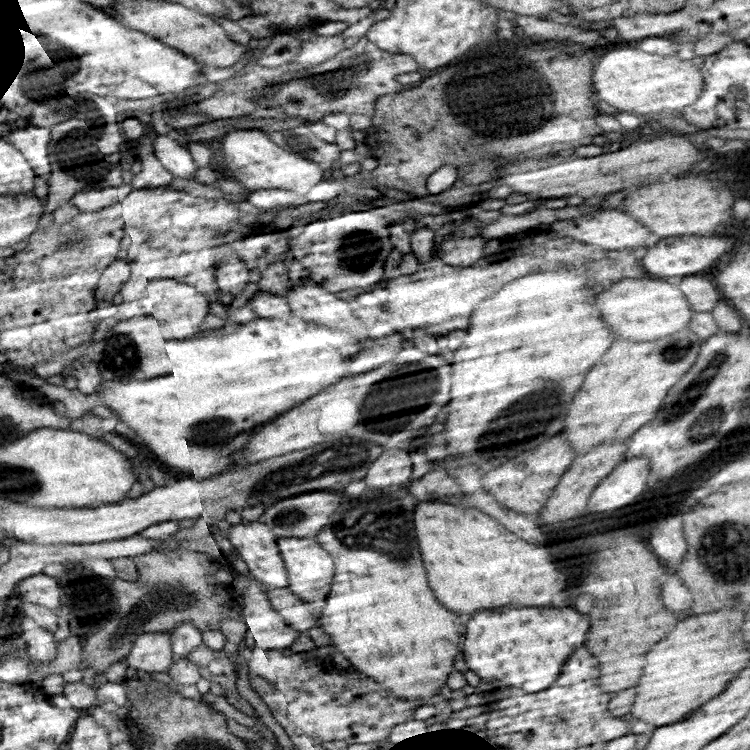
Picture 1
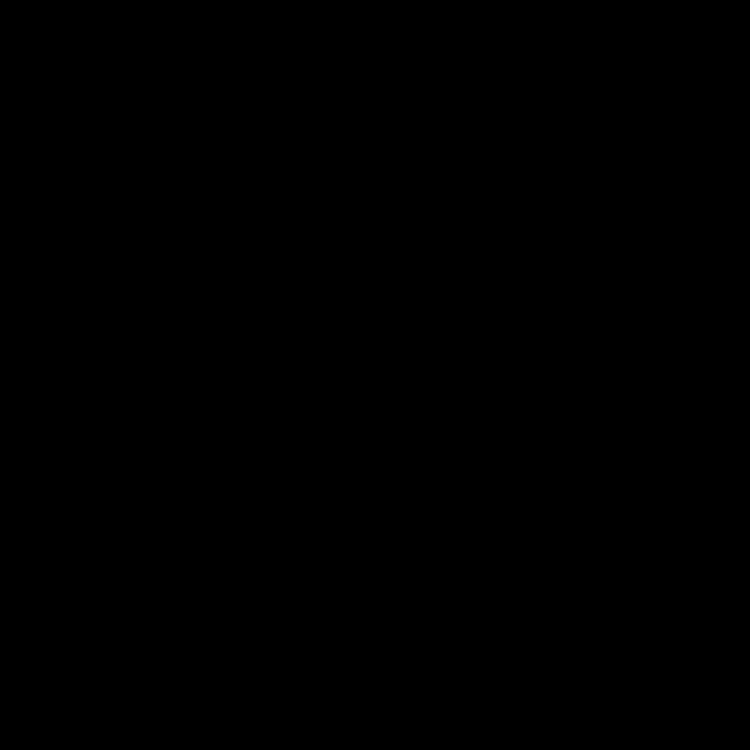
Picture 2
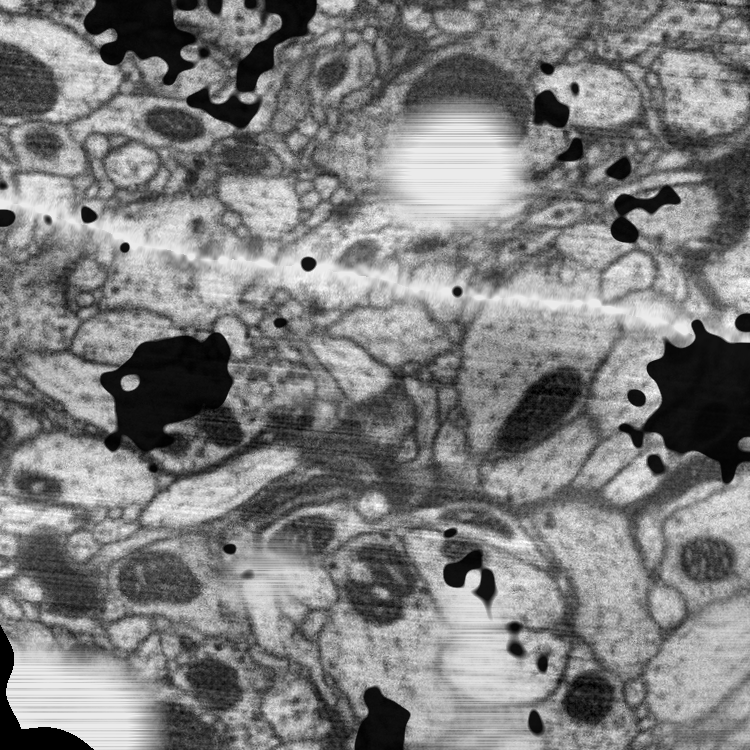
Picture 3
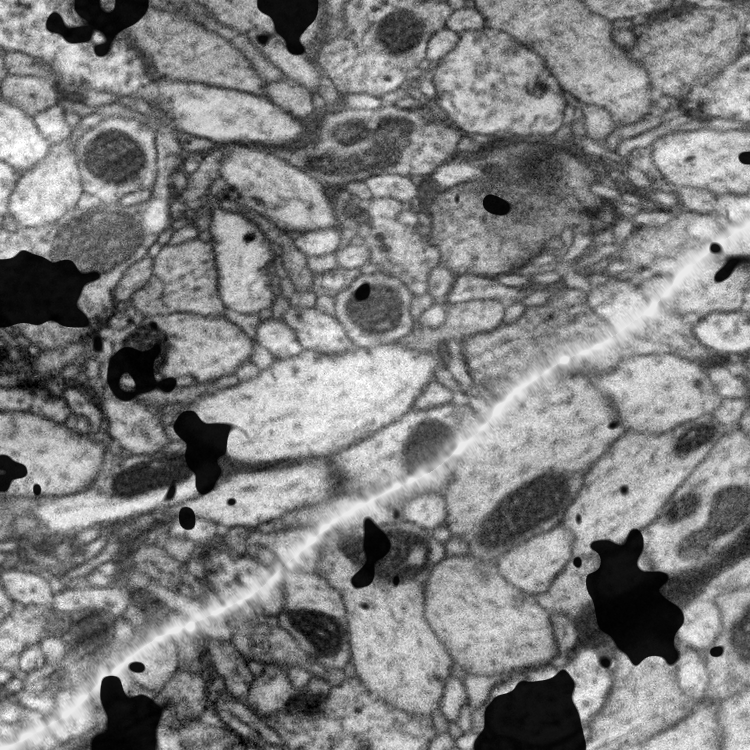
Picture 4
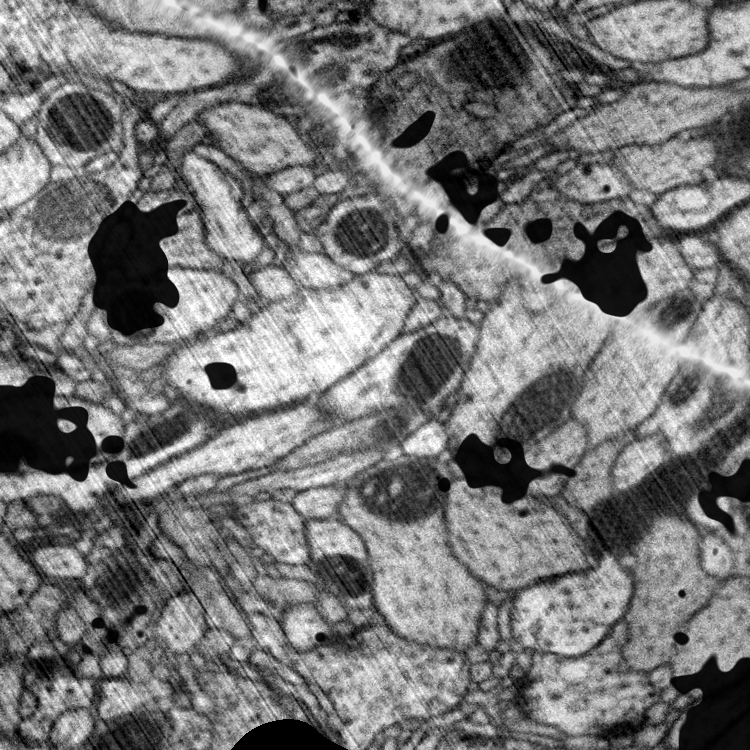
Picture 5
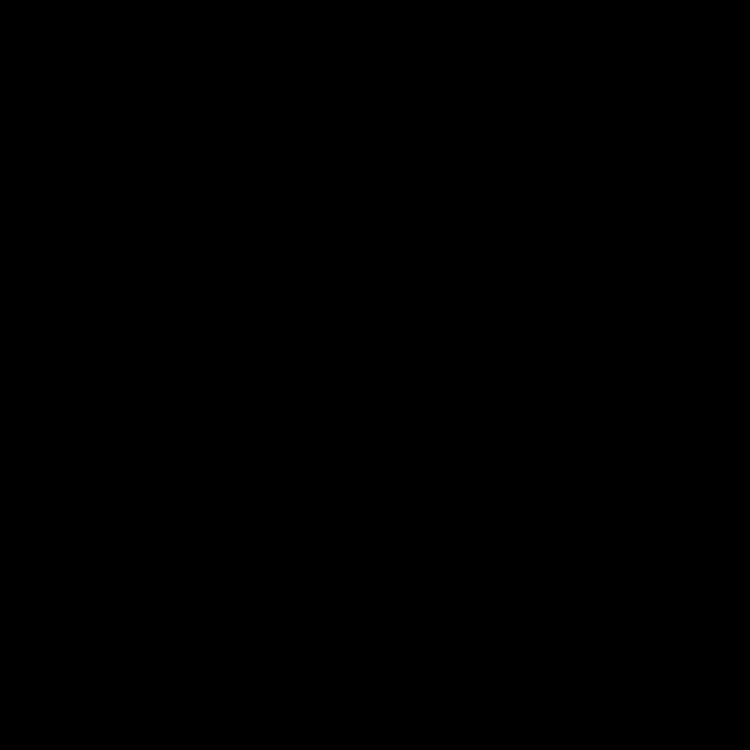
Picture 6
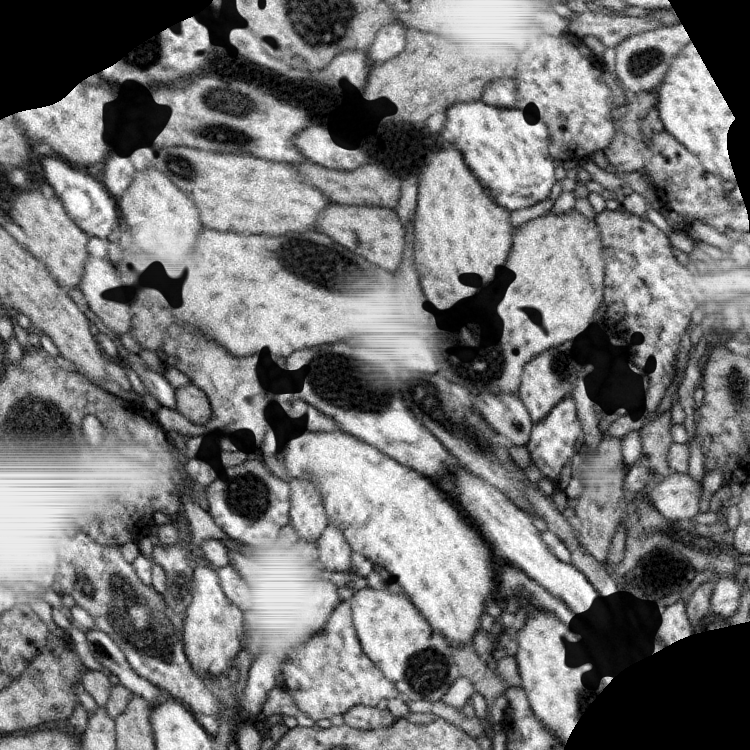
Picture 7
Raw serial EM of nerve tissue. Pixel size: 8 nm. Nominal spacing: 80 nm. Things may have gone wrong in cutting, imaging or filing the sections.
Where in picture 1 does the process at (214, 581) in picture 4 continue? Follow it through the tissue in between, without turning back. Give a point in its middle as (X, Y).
(258, 545)

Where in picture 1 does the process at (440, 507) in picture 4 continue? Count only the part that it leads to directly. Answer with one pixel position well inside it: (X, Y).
(394, 467)

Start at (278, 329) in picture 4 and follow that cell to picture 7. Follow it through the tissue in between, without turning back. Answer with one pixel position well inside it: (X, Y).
(335, 552)

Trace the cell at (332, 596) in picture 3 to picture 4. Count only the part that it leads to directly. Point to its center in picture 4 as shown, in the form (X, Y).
(315, 614)

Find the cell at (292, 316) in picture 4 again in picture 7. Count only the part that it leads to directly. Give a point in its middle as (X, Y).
(308, 516)

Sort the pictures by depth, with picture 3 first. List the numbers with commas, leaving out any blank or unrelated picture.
3, 1, 7, 5, 4

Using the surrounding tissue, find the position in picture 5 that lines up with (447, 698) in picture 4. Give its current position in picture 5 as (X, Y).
(478, 620)

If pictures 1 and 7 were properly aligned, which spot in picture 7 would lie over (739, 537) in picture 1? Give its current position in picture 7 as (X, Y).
(305, 19)

